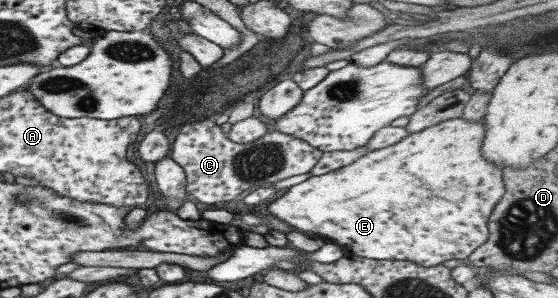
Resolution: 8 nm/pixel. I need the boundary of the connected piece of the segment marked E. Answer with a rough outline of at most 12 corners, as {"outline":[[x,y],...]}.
{"outline":[[484,118],[408,134],[268,211],[430,268],[489,238]]}

